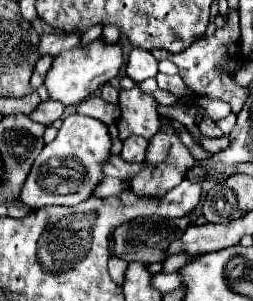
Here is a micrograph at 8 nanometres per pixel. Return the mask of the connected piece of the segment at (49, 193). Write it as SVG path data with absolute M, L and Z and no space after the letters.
M78 113L68 115L58 131L58 137L44 145L38 159L34 161L16 203L24 203L28 209L40 209L46 205L64 205L74 207L86 201L96 185L104 179L104 163L112 147L112 139L108 135L108 127L98 119L88 119Z

